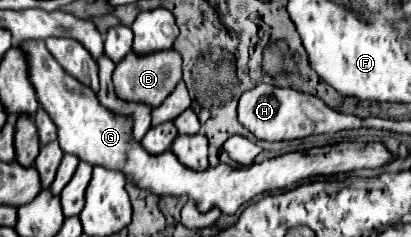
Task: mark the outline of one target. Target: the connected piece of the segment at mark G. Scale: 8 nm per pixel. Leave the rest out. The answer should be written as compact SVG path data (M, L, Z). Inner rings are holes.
M27 40L21 42L21 48L29 56L29 76L35 86L35 94L39 104L49 112L55 126L59 128L59 144L65 154L79 156L79 160L89 162L91 166L101 164L103 168L113 168L131 178L137 188L149 190L157 196L187 196L197 204L199 212L209 212L211 208L219 208L223 214L233 216L243 204L253 200L257 194L291 188L301 180L315 176L329 176L339 172L353 172L363 168L377 168L391 160L391 154L383 144L359 144L359 142L341 142L323 148L311 148L303 152L291 152L285 156L277 156L265 160L261 164L251 164L249 168L231 168L227 164L219 164L215 168L207 168L203 172L193 172L191 168L181 166L177 156L171 150L161 154L149 154L133 138L133 116L115 114L105 108L97 100L97 92L85 88L77 78L69 76L57 60L49 54L43 42Z

